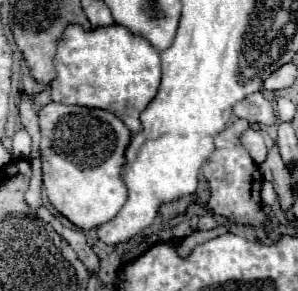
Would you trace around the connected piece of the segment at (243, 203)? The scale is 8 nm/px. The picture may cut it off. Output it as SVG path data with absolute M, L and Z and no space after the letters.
M236 119L230 127L226 127L218 137L216 137L216 149L212 153L212 157L206 161L206 165L202 167L202 177L208 181L210 185L210 201L208 207L228 219L230 223L236 225L244 225L244 227L264 227L268 225L268 213L264 213L262 209L262 199L260 199L260 189L262 189L262 173L256 167L256 163L252 161L250 153L246 151L246 147L240 141L240 135L244 131L250 129L248 121Z

